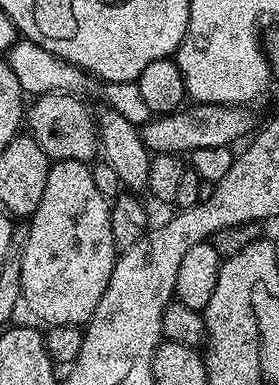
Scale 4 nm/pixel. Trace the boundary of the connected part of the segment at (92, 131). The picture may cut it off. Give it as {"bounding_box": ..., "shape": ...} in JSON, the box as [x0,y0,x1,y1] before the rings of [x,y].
{"bounding_box":[26,93,100,163],"shape":[[[41,93],[36,101],[27,106],[26,129],[31,137],[36,140],[46,151],[49,162],[54,161],[82,161],[92,163],[97,160],[100,148],[98,125],[88,114],[88,109],[83,105],[81,98],[74,93]]]}

